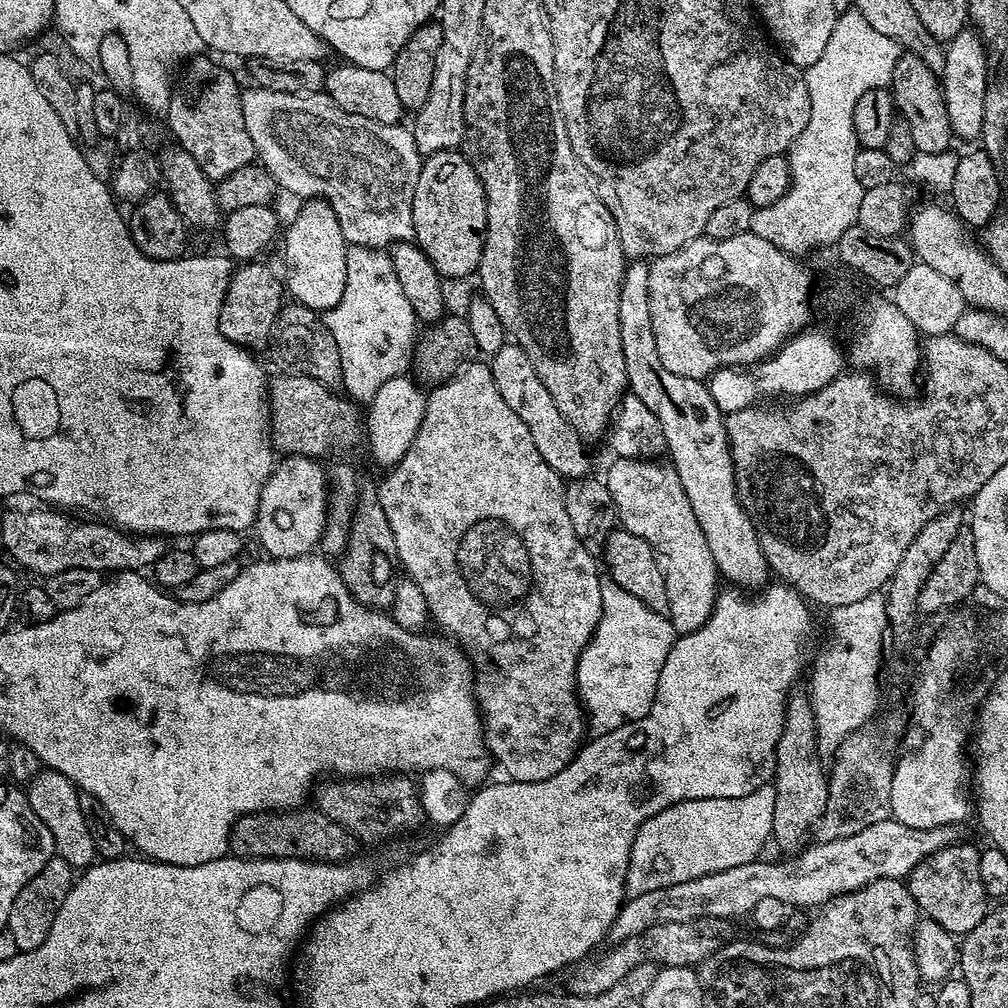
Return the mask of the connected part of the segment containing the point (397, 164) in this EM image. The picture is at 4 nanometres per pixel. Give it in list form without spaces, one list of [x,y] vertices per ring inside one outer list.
[[[248,86],[241,91],[240,101],[242,102],[242,114],[246,122],[246,130],[250,130],[250,138],[256,147],[256,154],[259,163],[263,164],[264,169],[276,179],[277,185],[281,189],[284,188],[292,196],[301,196],[301,201],[307,202],[313,198],[326,200],[334,210],[334,214],[338,218],[338,226],[342,230],[345,241],[349,245],[358,248],[379,248],[387,249],[389,246],[397,242],[408,242],[413,239],[412,235],[412,203],[414,202],[414,186],[418,186],[418,178],[420,177],[420,166],[422,157],[418,146],[412,137],[411,127],[405,126],[403,123],[383,124],[382,122],[374,122],[370,118],[362,118],[358,114],[350,114],[346,110],[342,110],[335,102],[333,102],[327,92],[321,90],[319,92],[307,92],[306,94],[282,94],[274,90],[266,90],[255,86]]]

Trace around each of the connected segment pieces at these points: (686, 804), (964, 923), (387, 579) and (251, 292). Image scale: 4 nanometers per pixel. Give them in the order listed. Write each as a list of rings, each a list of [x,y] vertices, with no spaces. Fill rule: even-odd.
[[[773,783],[763,784],[753,794],[739,798],[714,798],[684,800],[654,814],[638,830],[630,850],[628,877],[624,890],[628,896],[646,894],[649,890],[662,890],[666,886],[678,886],[678,882],[692,881],[706,874],[733,869],[757,859],[764,844],[771,839],[774,803],[777,792]]]
[[[957,842],[930,854],[906,878],[914,902],[927,919],[935,921],[947,932],[963,938],[990,910],[990,898],[982,886],[978,871],[981,849],[972,844]]]
[[[375,483],[360,484],[360,497],[354,510],[354,522],[350,526],[350,540],[339,561],[338,571],[350,594],[359,604],[377,610],[391,609],[398,580],[398,561],[394,530],[390,530],[390,522],[386,522],[386,510],[382,510],[380,494]]]
[[[248,262],[233,271],[226,285],[220,305],[220,333],[241,348],[257,350],[274,336],[276,319],[280,316],[282,280],[275,276],[264,262]]]

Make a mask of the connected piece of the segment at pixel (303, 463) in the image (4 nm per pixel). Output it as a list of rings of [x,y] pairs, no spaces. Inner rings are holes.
[[[285,455],[275,465],[270,478],[262,486],[256,511],[254,532],[260,535],[260,544],[274,560],[285,560],[309,555],[324,535],[328,513],[328,478],[321,461],[310,456]]]

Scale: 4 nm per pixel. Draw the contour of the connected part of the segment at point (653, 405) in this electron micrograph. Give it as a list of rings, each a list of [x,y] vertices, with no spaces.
[[[632,262],[625,267],[622,290],[618,294],[618,326],[622,330],[622,356],[626,358],[628,388],[631,395],[646,402],[654,414],[660,435],[664,437],[667,459],[676,469],[686,498],[690,498],[702,534],[706,534],[717,572],[737,589],[763,589],[769,583],[770,569],[760,545],[760,533],[736,496],[736,471],[724,425],[725,413],[714,402],[705,381],[673,374],[666,370],[662,358],[658,358],[658,345],[654,343],[650,322],[649,286],[647,263]]]

